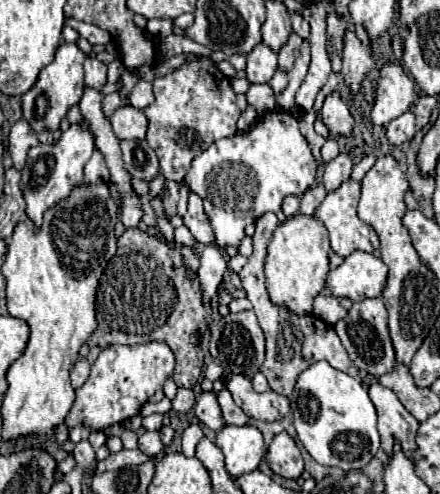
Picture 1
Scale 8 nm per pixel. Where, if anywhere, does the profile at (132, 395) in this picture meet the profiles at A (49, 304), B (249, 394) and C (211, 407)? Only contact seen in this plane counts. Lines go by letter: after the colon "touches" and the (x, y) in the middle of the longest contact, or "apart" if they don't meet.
A: touches (72, 405)
B: apart
C: apart

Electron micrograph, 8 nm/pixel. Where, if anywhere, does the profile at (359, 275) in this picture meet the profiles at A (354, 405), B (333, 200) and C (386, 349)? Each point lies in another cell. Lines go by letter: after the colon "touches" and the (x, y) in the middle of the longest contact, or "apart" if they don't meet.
A: apart
B: touches (356, 250)
C: touches (367, 297)

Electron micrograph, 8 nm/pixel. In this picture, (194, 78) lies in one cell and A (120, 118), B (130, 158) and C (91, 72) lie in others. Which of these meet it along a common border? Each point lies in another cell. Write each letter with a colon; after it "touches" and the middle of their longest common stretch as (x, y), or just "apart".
A: touches (147, 123)
B: touches (155, 152)
C: apart

